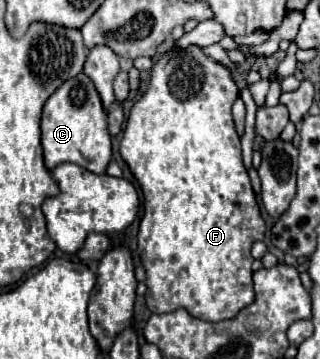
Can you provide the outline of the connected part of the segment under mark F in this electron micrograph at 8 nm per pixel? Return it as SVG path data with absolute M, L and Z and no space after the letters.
M189 45L185 51L169 49L157 61L157 65L151 69L151 83L149 83L147 91L143 93L143 97L135 103L135 107L129 113L119 151L123 161L129 165L131 173L139 181L141 191L143 191L143 199L145 199L145 205L143 205L145 213L141 217L141 225L139 225L139 233L137 233L137 253L139 253L139 259L141 259L141 263L145 267L145 273L147 273L147 279L145 279L145 285L147 285L145 303L147 303L151 313L171 313L173 309L183 307L183 309L189 311L189 315L193 315L197 319L225 321L225 319L233 319L243 307L251 305L253 299L255 299L253 281L251 281L251 277L253 277L253 271L251 271L251 263L253 263L251 247L253 247L255 241L263 239L267 227L265 227L265 221L261 217L257 195L251 189L249 175L247 175L247 171L243 167L241 141L239 141L239 135L235 131L233 117L231 117L231 107L233 107L237 97L239 97L239 87L233 81L231 73L221 63L215 63L209 57L205 57L203 51L197 45Z

